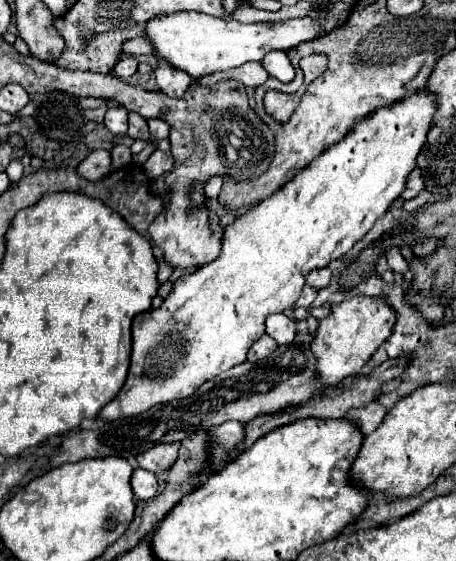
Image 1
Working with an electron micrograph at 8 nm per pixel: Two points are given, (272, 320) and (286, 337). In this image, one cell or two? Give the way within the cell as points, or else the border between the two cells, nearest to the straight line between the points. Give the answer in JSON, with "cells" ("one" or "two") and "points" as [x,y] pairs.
{"cells":"one","points":[[281,328]]}

